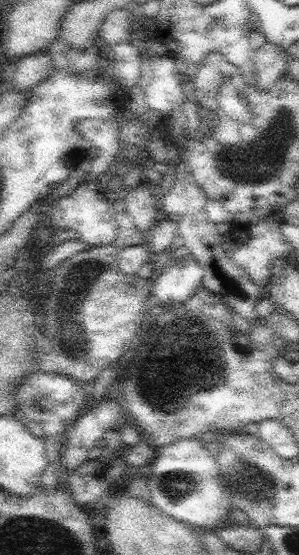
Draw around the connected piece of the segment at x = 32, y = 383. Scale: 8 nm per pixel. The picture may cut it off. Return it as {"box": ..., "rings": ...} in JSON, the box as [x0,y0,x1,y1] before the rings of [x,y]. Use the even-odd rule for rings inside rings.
{"box":[16,369,86,437],"rings":[[[43,369],[26,375],[16,396],[19,414],[40,423],[49,437],[57,433],[66,433],[81,412],[86,400],[85,389],[81,384],[75,383],[72,377]]]}

